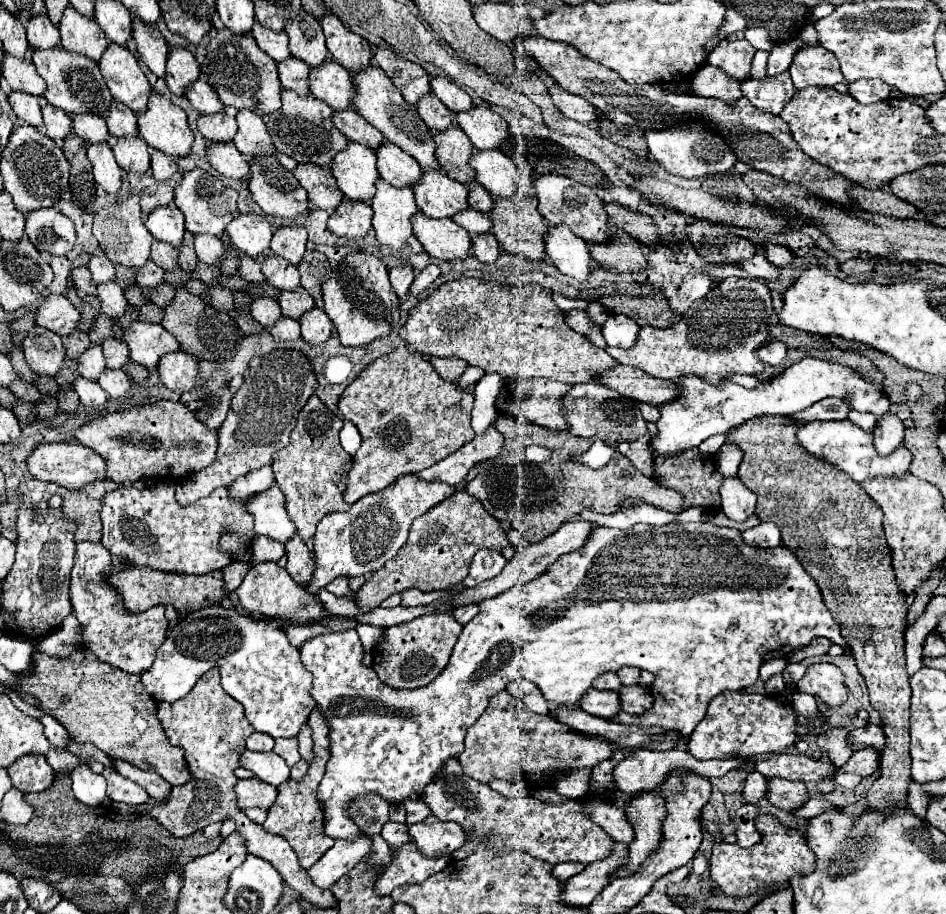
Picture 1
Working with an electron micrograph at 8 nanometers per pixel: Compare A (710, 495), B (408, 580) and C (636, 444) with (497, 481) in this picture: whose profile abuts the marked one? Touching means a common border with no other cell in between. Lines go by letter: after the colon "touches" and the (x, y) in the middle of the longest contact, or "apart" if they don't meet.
A: touches (672, 489)
B: touches (486, 508)
C: touches (632, 464)

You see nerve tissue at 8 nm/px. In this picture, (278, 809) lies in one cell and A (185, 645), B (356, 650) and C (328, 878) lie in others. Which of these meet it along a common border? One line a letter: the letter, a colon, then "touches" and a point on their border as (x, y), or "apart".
A: touches (309, 715)
B: touches (323, 775)
C: touches (321, 855)

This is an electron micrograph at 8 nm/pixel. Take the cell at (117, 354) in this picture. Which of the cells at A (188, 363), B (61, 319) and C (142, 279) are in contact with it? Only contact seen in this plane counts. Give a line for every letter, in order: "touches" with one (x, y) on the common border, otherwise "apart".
A: apart
B: apart
C: apart

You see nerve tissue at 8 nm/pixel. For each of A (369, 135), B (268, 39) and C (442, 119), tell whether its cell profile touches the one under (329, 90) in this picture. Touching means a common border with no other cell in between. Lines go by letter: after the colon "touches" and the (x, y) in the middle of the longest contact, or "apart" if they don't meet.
A: touches (344, 110)
B: apart
C: apart

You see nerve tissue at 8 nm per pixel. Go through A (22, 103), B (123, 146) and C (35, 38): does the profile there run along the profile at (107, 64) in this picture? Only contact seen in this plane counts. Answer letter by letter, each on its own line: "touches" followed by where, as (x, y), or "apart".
A: apart
B: apart
C: apart

